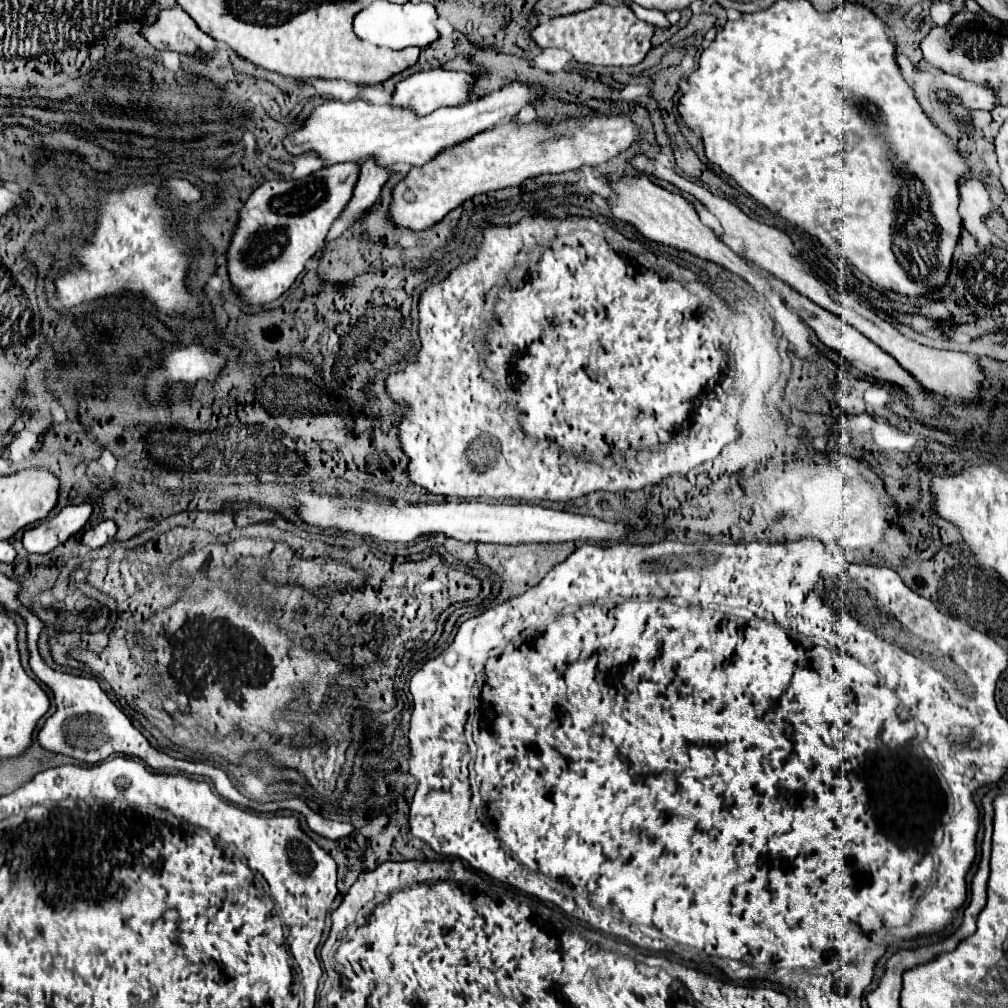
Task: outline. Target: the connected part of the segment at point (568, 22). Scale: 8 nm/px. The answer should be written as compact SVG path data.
M599 3L593 9L553 17L545 23L539 23L529 31L529 37L539 47L559 47L569 51L577 63L629 67L645 59L647 51L651 49L653 33L655 25L637 19L629 7Z

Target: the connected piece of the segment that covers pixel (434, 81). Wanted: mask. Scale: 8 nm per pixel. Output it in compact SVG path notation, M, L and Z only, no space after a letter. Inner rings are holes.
M442 68L417 72L397 83L391 103L397 107L411 107L417 115L429 115L439 107L465 103L471 95L470 89L474 80L474 76L470 73L448 71Z

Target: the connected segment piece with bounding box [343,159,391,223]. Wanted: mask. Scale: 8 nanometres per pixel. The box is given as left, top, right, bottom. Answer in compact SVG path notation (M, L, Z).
M365 161L365 165L361 167L361 177L355 185L355 193L353 199L349 201L349 205L345 207L343 215L351 217L351 223L355 223L365 209L369 209L373 205L373 201L379 197L383 185L387 183L391 171L387 167L379 167L377 161Z

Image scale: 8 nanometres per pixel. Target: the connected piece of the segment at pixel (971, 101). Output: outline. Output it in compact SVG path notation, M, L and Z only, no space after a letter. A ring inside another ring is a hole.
M971 83L971 89L965 89L959 95L959 99L969 109L987 109L987 111L993 111L999 105L997 103L997 95L993 93L993 89L987 89L987 87L977 85L977 83Z

